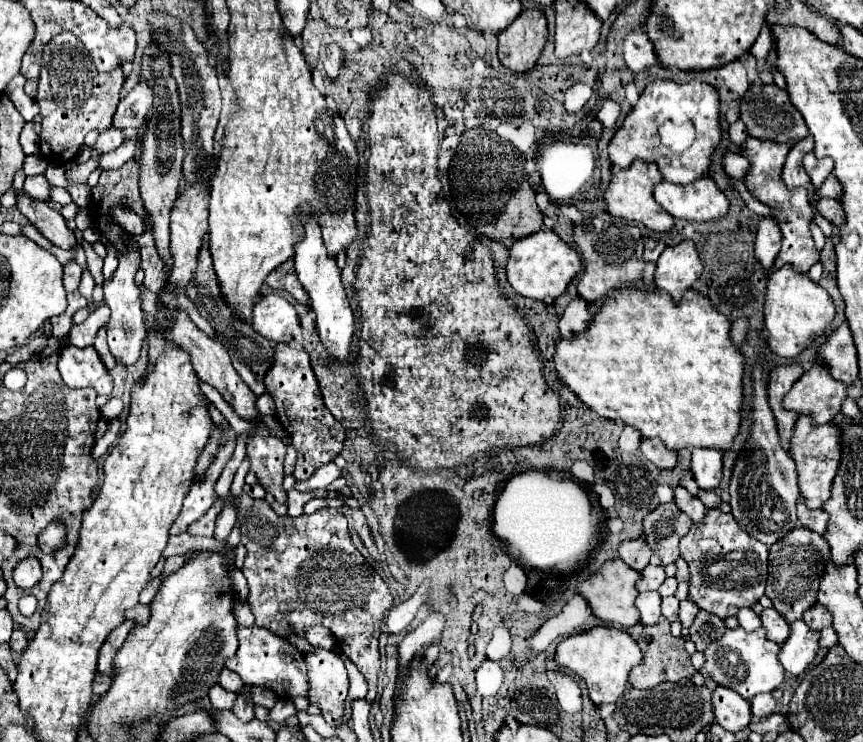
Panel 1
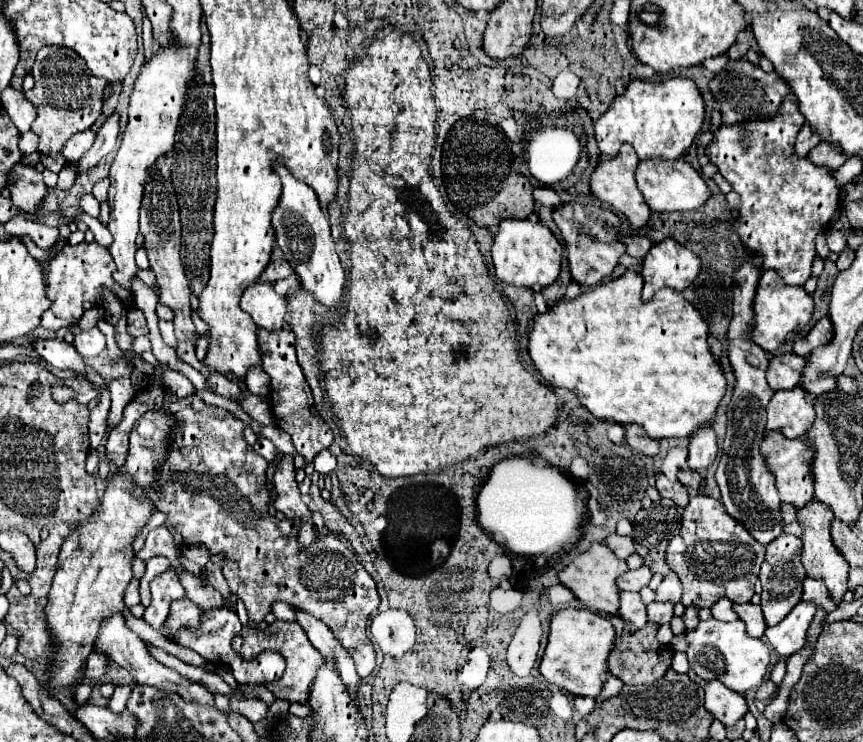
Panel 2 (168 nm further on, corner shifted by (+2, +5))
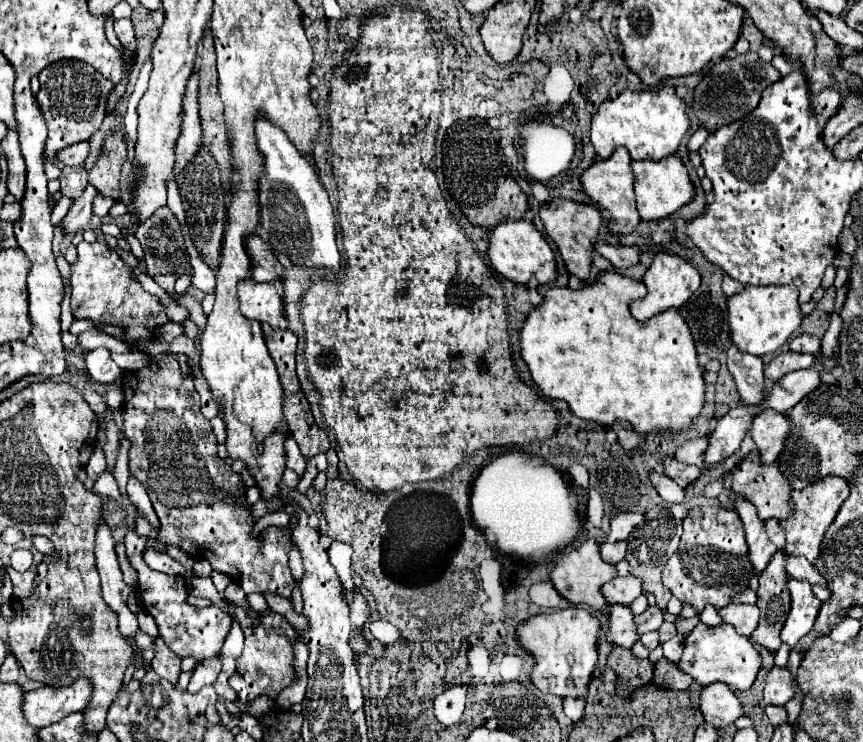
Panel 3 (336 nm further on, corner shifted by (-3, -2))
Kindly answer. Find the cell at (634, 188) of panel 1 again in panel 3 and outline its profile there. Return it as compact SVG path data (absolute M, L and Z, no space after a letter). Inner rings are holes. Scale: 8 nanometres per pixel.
M625 147L617 149L613 153L613 157L605 159L605 161L595 161L587 171L583 171L581 175L581 183L583 183L583 191L601 207L607 209L613 217L609 229L611 233L617 235L629 235L637 229L637 225L641 223L641 215L637 213L635 207L635 193L633 193L633 169L631 169L631 155Z

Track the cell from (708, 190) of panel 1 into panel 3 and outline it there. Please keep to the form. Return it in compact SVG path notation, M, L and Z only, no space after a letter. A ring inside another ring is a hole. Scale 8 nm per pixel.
M673 155L665 157L661 161L633 161L633 173L635 173L635 199L637 199L637 211L639 215L649 221L649 219L661 219L673 215L677 209L693 201L695 197L695 187L687 175L687 169L683 161Z

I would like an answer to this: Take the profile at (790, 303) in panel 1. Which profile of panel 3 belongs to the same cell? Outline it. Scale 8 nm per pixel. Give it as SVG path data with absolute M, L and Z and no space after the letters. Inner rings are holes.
M793 285L787 287L745 287L743 293L729 297L729 327L731 327L731 341L747 353L753 355L767 355L775 353L785 341L789 341L791 333L795 333L803 323L803 313L799 307L799 293Z

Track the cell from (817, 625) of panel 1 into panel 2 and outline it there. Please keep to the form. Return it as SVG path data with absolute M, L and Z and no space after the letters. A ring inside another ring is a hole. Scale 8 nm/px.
M804 576L802 590L804 590L804 594L802 594L804 600L814 600L826 612L834 612L836 610L836 604L828 598L828 588L824 586L824 582L820 582L816 578L810 578L810 576Z

